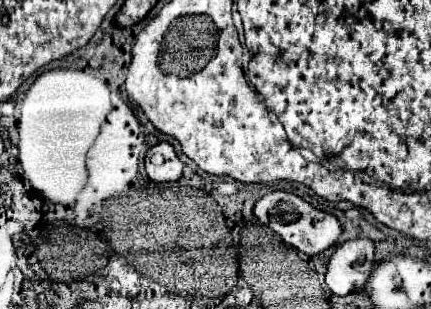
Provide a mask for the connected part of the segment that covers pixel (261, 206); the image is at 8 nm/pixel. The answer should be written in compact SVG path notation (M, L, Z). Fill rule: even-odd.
M272 191L272 193L264 195L256 203L254 215L260 219L260 223L264 223L272 231L276 231L284 239L286 245L290 245L306 255L318 255L318 253L324 253L326 249L334 247L338 237L344 231L342 223L338 221L336 215L316 209L310 203L306 203L304 199L300 199L298 195L288 193L288 191Z

